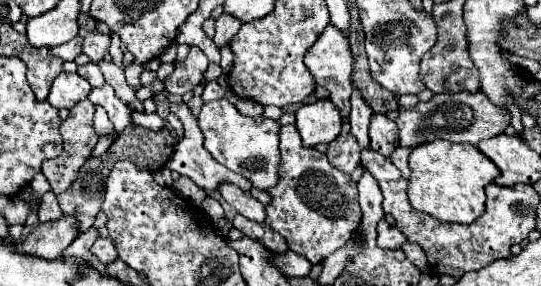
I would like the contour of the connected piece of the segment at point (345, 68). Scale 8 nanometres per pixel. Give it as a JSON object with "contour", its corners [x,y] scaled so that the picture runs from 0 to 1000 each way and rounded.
{"contour":[[[606,87],[599,101],[599,115],[588,129],[588,143],[573,164],[573,178],[562,199],[562,227],[569,234],[573,262],[580,262],[580,283],[588,297],[595,297],[599,311],[610,318],[610,353],[625,374],[632,409],[647,402],[647,325],[651,325],[651,290],[647,290],[647,262],[651,262],[651,185],[647,185],[647,150],[643,136],[617,94]]]}

